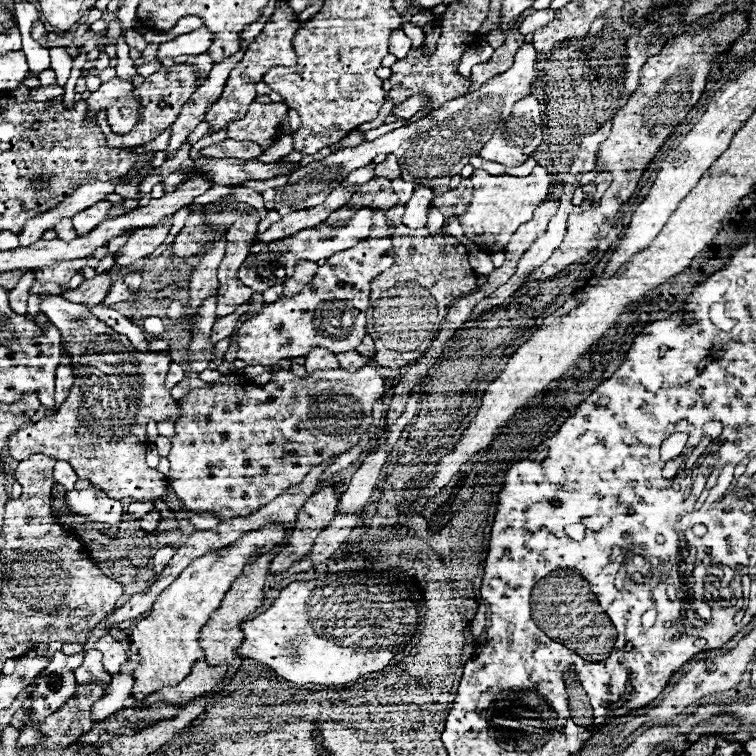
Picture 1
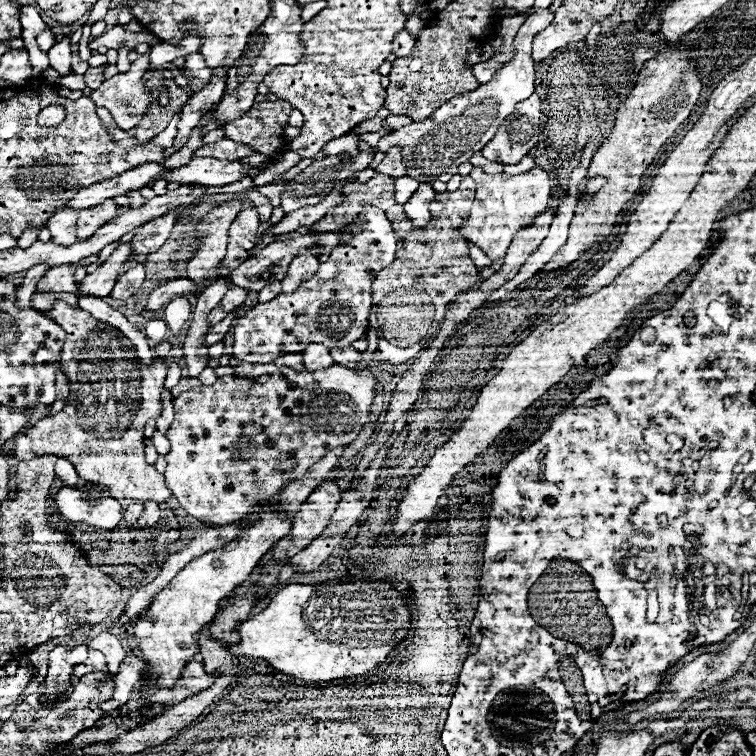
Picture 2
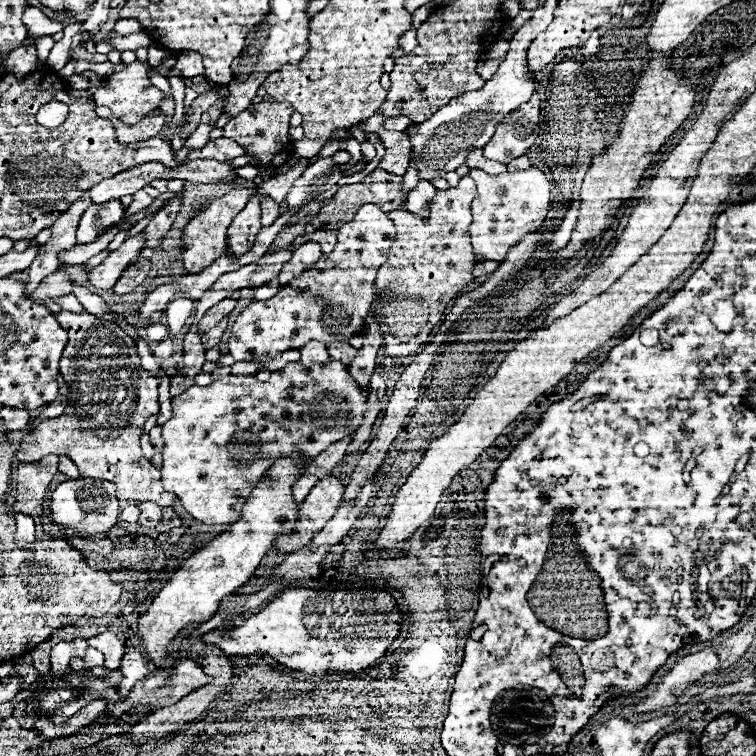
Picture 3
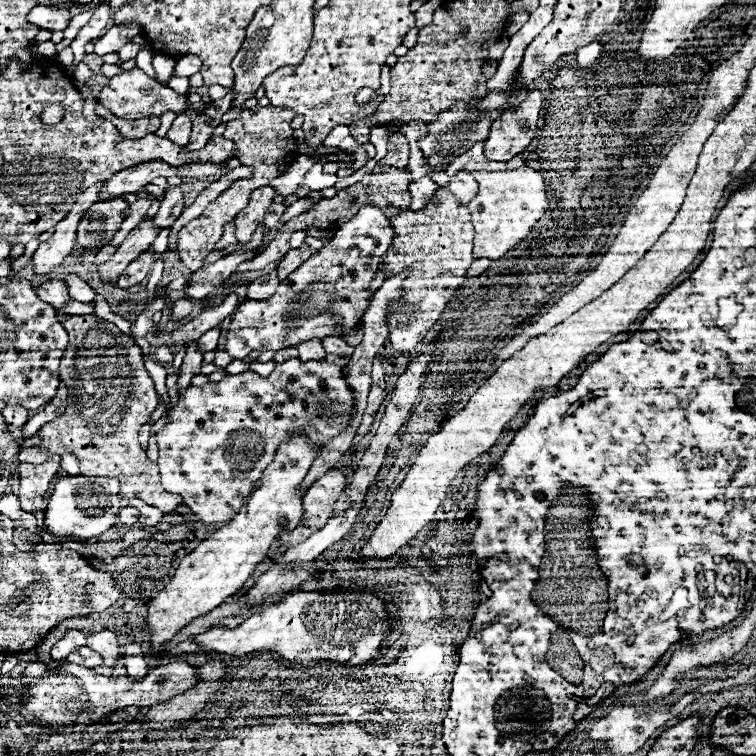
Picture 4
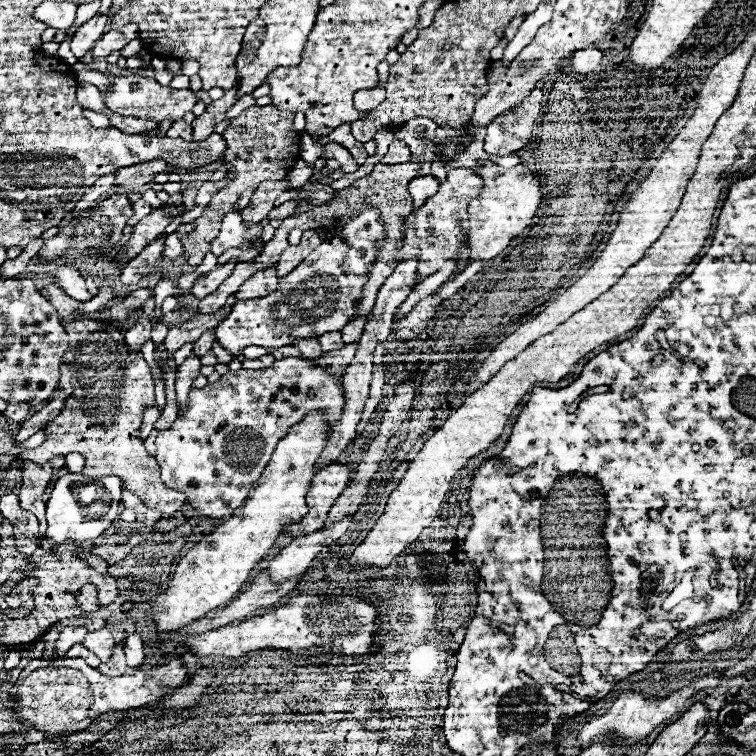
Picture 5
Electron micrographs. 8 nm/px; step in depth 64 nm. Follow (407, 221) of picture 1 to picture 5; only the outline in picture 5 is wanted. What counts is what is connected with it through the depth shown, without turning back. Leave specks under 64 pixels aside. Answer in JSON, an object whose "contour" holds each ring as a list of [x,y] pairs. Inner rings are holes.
{"contour":[[[418,176],[414,178],[408,188],[410,188],[410,196],[414,198],[414,206],[424,206],[426,204],[426,198],[434,196],[438,192],[438,186],[440,182],[434,178],[434,176]]]}

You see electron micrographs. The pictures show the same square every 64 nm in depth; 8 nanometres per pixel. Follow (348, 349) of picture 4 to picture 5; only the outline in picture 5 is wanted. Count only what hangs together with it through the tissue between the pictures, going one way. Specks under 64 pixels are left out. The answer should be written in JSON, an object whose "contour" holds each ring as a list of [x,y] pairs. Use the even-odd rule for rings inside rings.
{"contour":[[[330,332],[330,334],[322,334],[320,340],[320,346],[324,352],[330,352],[330,350],[340,350],[344,346],[342,338],[340,338],[340,332]]]}

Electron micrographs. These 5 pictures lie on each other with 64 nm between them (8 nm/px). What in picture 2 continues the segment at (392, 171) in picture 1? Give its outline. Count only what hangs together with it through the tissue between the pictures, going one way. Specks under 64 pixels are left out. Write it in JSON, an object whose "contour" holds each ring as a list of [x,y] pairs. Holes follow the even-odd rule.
{"contour":[[[390,148],[386,152],[386,158],[376,166],[376,172],[380,174],[386,174],[390,178],[400,178],[406,174],[406,168],[402,164],[402,154],[398,148]]]}

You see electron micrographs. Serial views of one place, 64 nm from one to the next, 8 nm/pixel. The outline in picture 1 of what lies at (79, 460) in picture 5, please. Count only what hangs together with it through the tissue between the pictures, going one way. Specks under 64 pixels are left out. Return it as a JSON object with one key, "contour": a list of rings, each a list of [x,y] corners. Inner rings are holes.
{"contour":[[[58,460],[56,466],[54,466],[54,482],[62,484],[66,490],[74,490],[74,486],[78,482],[78,476],[76,476],[76,472],[72,470],[72,466],[68,462]]]}

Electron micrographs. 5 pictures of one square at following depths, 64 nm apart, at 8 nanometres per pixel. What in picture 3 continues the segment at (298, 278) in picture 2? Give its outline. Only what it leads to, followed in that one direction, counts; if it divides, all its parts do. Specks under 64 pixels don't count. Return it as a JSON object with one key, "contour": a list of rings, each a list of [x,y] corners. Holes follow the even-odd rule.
{"contour":[[[306,242],[302,246],[298,246],[290,258],[290,262],[286,262],[286,266],[282,268],[282,274],[278,274],[280,284],[288,286],[294,278],[300,278],[300,274],[304,274],[306,270],[314,268],[314,264],[320,260],[320,244],[316,242]]]}

